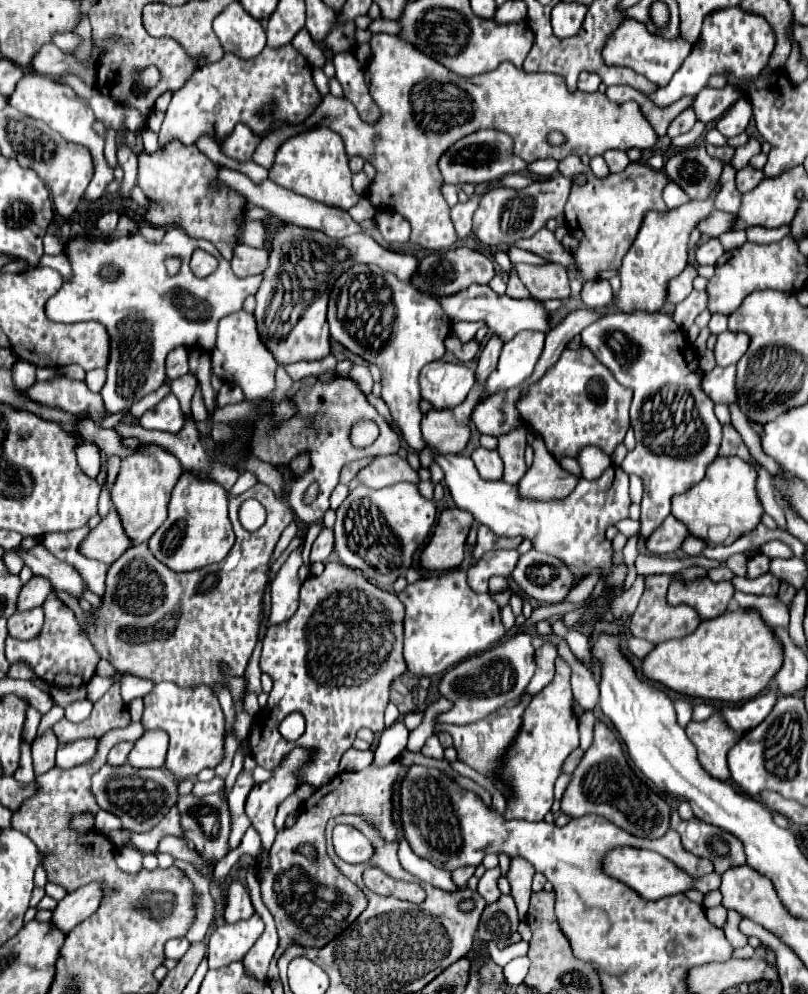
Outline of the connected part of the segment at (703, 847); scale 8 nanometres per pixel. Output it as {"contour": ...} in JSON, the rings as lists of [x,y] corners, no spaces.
{"contour":[[[676,809],[672,811],[670,827],[680,831],[682,845],[686,851],[710,859],[718,873],[724,873],[728,867],[746,863],[742,843],[724,829],[698,821],[696,817],[684,821],[680,819]]]}

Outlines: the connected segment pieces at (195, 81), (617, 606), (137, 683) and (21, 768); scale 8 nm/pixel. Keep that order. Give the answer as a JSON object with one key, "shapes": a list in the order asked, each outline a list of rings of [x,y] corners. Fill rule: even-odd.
{"shapes":[[[[290,43],[282,47],[266,45],[266,49],[250,61],[224,53],[220,61],[196,69],[192,79],[174,93],[160,129],[160,147],[174,137],[186,145],[192,145],[202,133],[208,133],[220,143],[236,123],[250,123],[256,133],[262,133],[270,121],[260,121],[256,113],[268,101],[276,103],[274,117],[300,125],[308,115],[312,115],[320,99],[322,97],[312,81],[310,63]],[[276,93],[282,97],[272,97]]],[[[638,575],[634,585],[628,591],[622,591],[618,595],[614,595],[614,599],[610,599],[610,611],[614,613],[614,617],[622,617],[622,615],[632,615],[642,593],[644,593],[644,575]]],[[[116,673],[114,676],[114,682],[120,682],[122,685],[122,701],[128,705],[132,699],[136,697],[144,697],[146,693],[150,693],[150,689],[154,687],[154,681],[146,681],[146,679],[140,679],[140,677],[122,677],[120,673]]],[[[22,739],[22,747],[20,747],[20,751],[22,751],[22,757],[20,757],[20,765],[18,765],[14,777],[16,777],[18,781],[22,781],[22,783],[32,783],[32,781],[34,781],[34,773],[32,773],[30,745],[28,745],[24,739]]]]}

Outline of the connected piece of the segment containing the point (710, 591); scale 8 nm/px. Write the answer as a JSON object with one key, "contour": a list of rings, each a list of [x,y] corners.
{"contour":[[[700,577],[694,581],[672,581],[666,599],[670,605],[690,605],[706,621],[722,615],[733,595],[730,581],[716,583],[710,577]]]}

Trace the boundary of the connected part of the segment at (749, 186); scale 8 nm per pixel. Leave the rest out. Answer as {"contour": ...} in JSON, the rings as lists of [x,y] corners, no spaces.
{"contour":[[[744,167],[744,169],[740,169],[738,175],[736,175],[736,189],[738,189],[740,193],[748,193],[748,191],[752,191],[762,179],[764,179],[764,173],[762,173],[762,171],[756,171],[756,169],[752,169],[752,167]]]}

